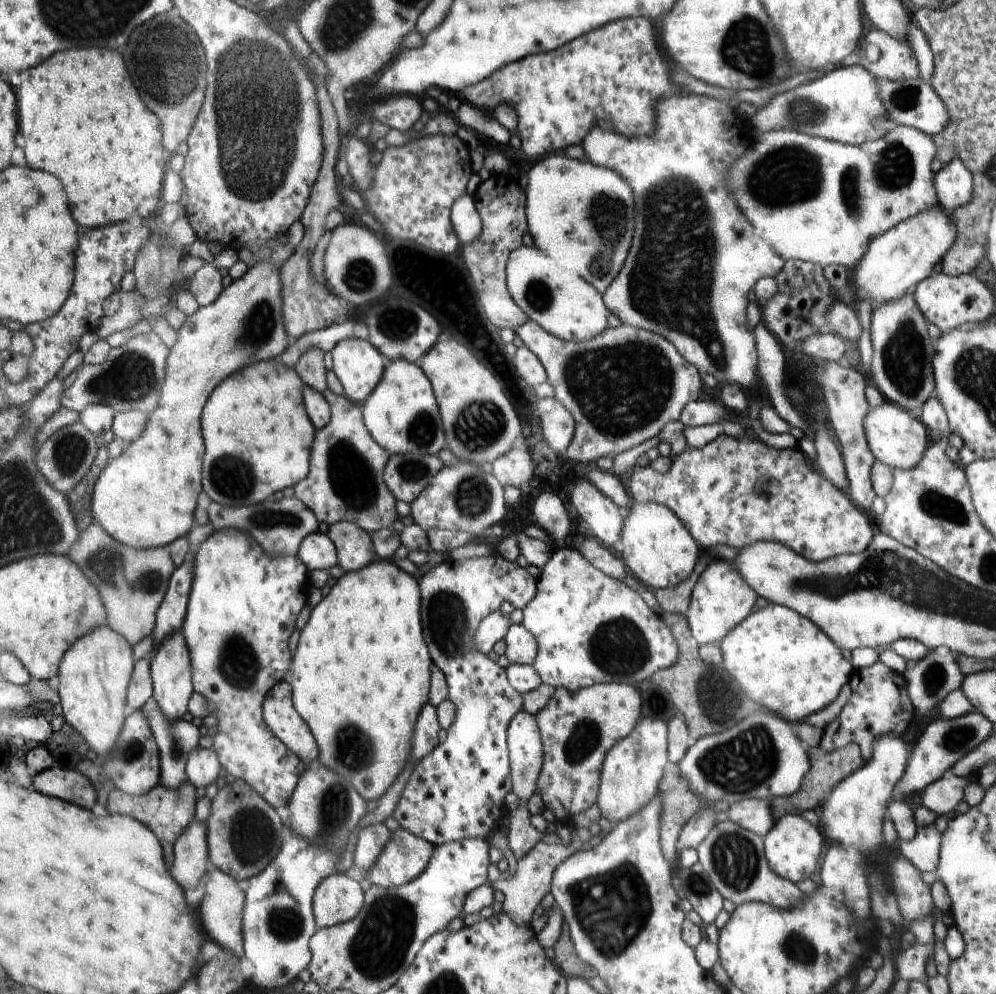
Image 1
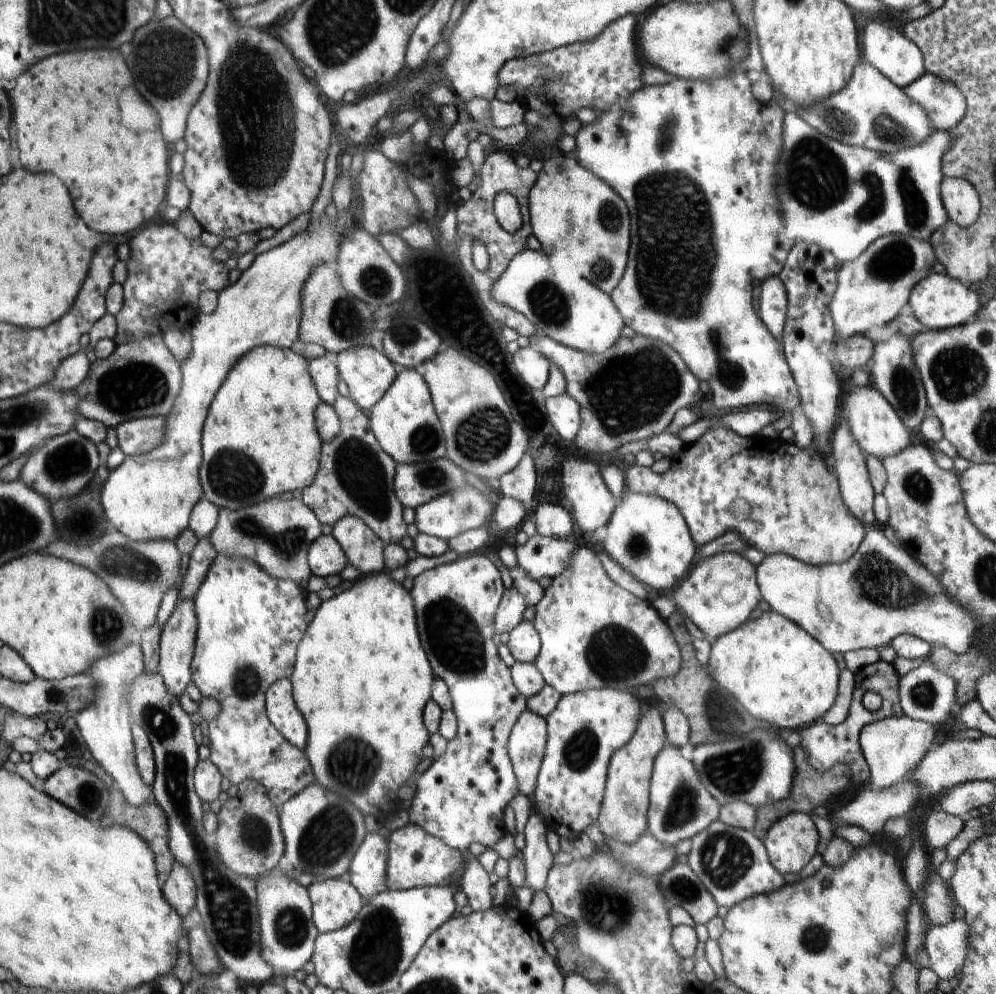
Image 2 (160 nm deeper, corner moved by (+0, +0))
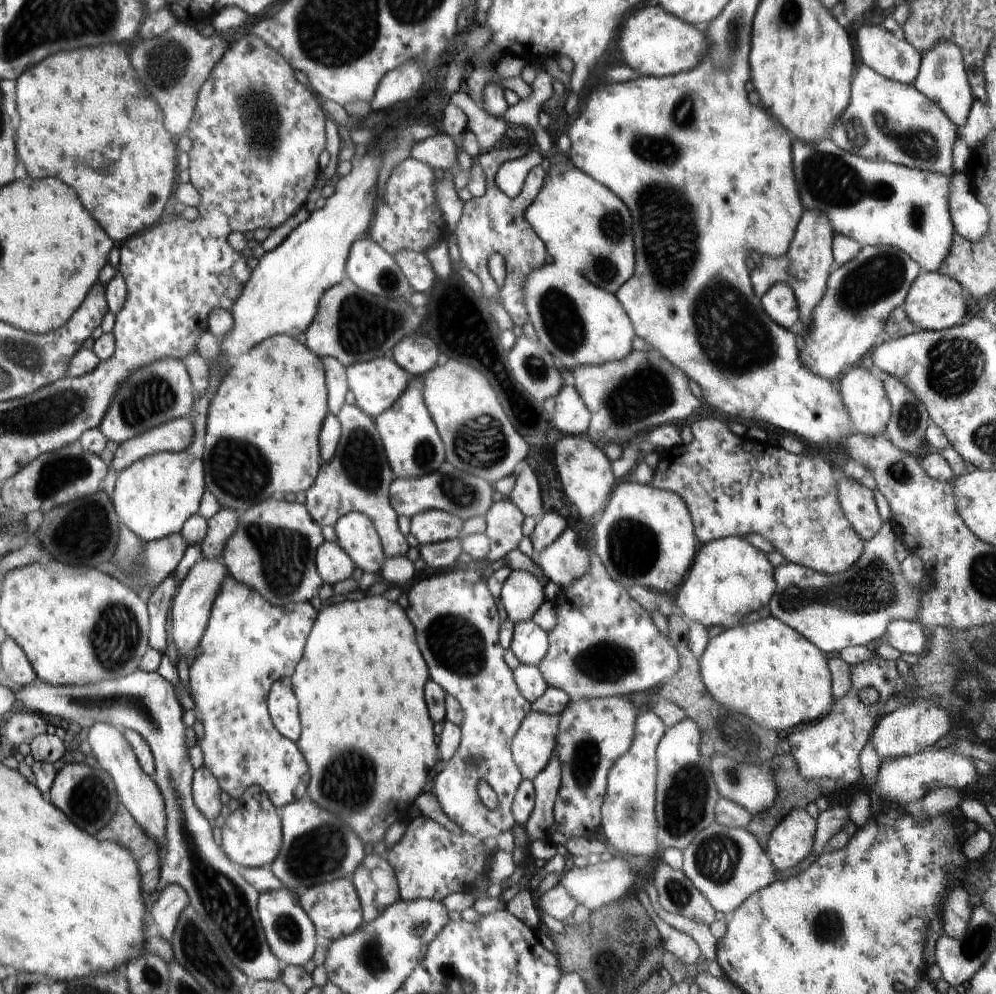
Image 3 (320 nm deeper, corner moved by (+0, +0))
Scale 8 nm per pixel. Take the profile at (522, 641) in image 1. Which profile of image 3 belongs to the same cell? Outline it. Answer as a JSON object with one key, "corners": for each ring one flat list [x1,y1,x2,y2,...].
{"corners":[[532,619,514,625,510,650,522,665,538,666,549,652,547,632]]}

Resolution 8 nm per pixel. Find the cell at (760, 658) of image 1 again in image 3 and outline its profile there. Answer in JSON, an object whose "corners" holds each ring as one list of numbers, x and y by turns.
{"corners":[[770,615,750,624,728,627,710,638,701,656,702,678,710,694,730,710,750,716,760,726,791,732,800,726,813,724,832,708,830,669,822,650,793,627]]}

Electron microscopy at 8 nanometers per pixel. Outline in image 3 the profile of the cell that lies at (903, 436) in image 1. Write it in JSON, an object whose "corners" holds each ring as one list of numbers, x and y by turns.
{"corners":[[860,364,847,368,836,382,841,391,846,410,849,411,850,422,858,433,878,437,886,432,890,418,890,401,885,391,885,383,872,376,870,369]]}

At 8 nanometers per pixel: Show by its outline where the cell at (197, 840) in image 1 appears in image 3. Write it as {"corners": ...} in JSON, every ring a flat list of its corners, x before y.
{"corners":[[170,884,163,890,150,910,160,938,172,938,180,912,188,903,187,892,180,885]]}

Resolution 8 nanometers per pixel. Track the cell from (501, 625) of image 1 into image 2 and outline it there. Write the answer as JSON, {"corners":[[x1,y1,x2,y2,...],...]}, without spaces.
{"corners":[[510,582,505,596,501,598,501,606,494,621,494,632,500,635,509,633,515,626,520,625,526,607,524,595]]}

